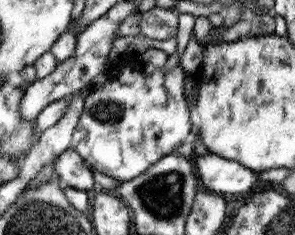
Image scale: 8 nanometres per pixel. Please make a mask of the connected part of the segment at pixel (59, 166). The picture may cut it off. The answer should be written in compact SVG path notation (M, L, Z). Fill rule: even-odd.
M69 147L62 151L53 163L53 173L63 186L86 191L88 189L98 190L96 183L93 181L90 169L83 165L83 160L76 151Z

